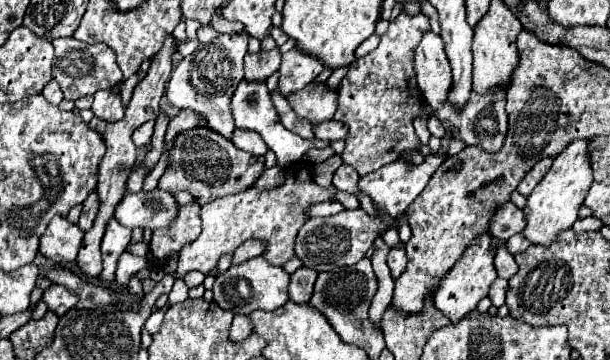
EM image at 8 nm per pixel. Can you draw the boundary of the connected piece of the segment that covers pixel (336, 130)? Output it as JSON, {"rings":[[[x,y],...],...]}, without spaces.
{"rings":[[[326,121],[326,123],[320,123],[318,127],[314,127],[316,139],[326,139],[326,141],[344,139],[346,133],[348,133],[348,129],[340,121]]]}

